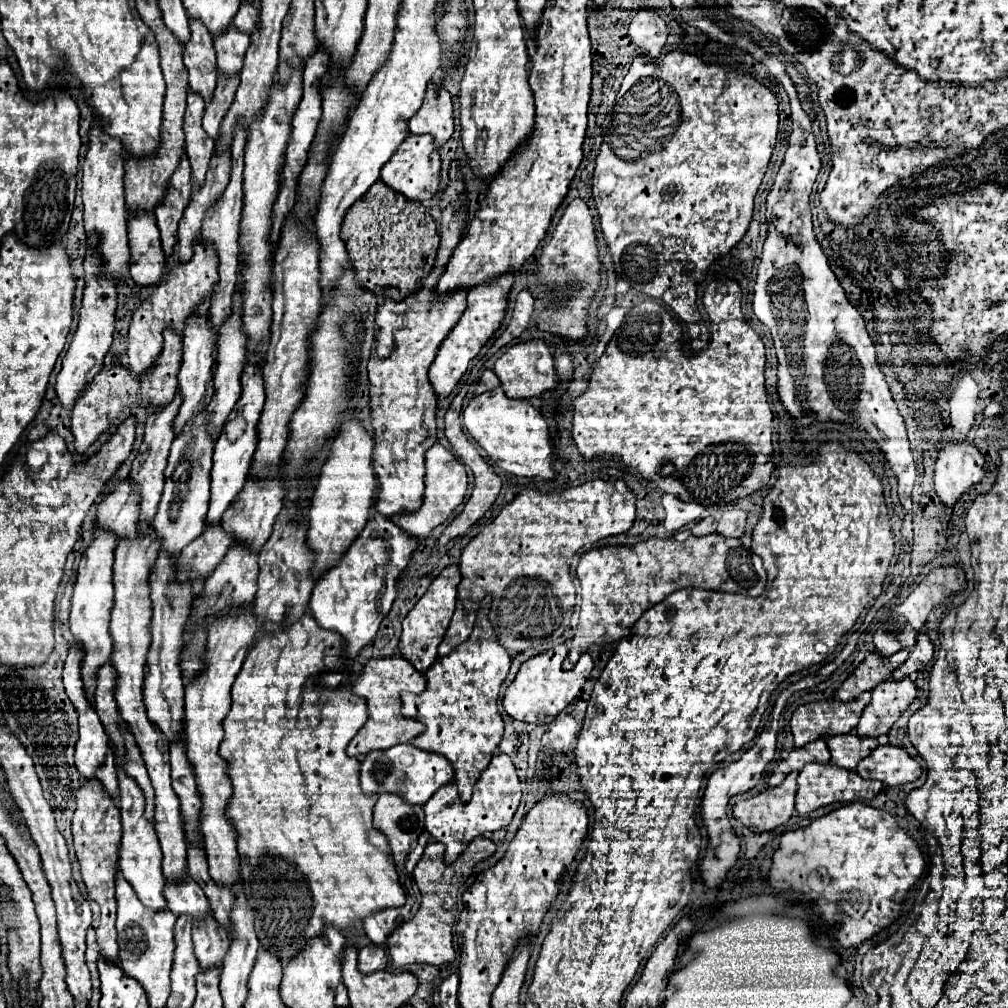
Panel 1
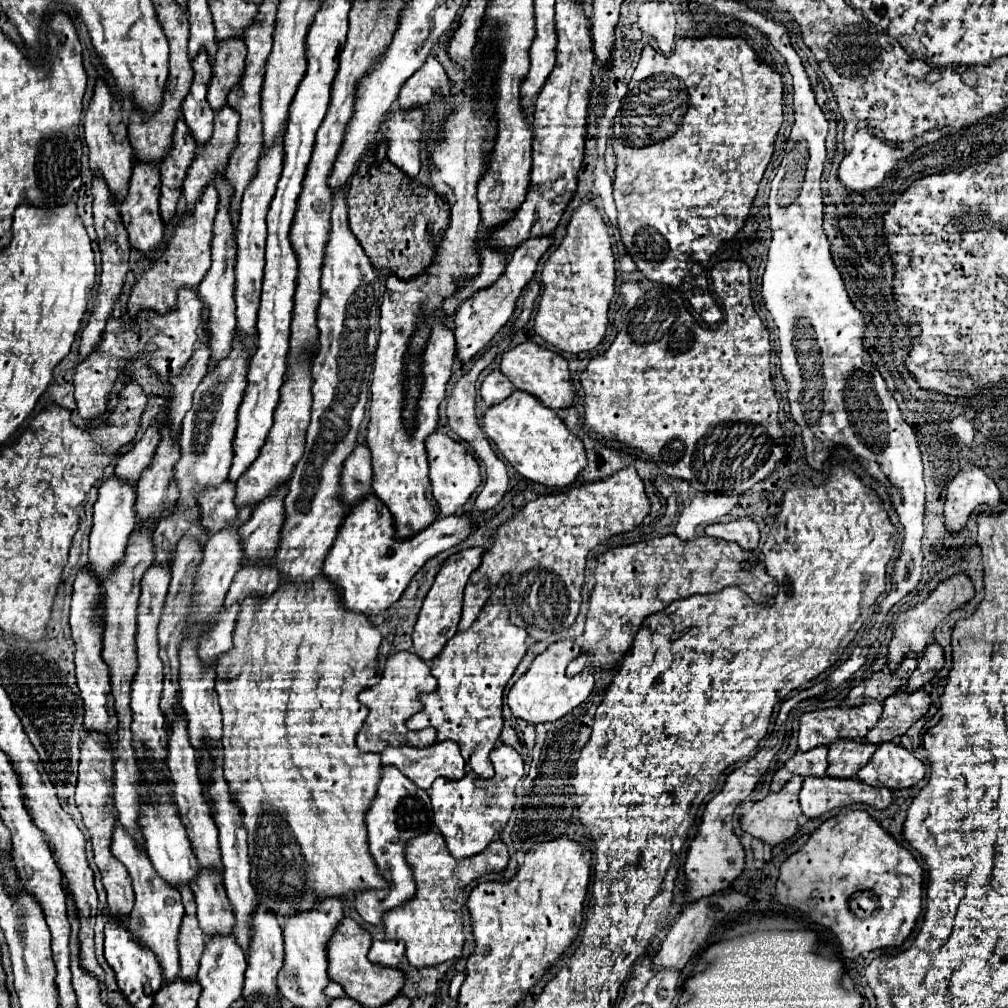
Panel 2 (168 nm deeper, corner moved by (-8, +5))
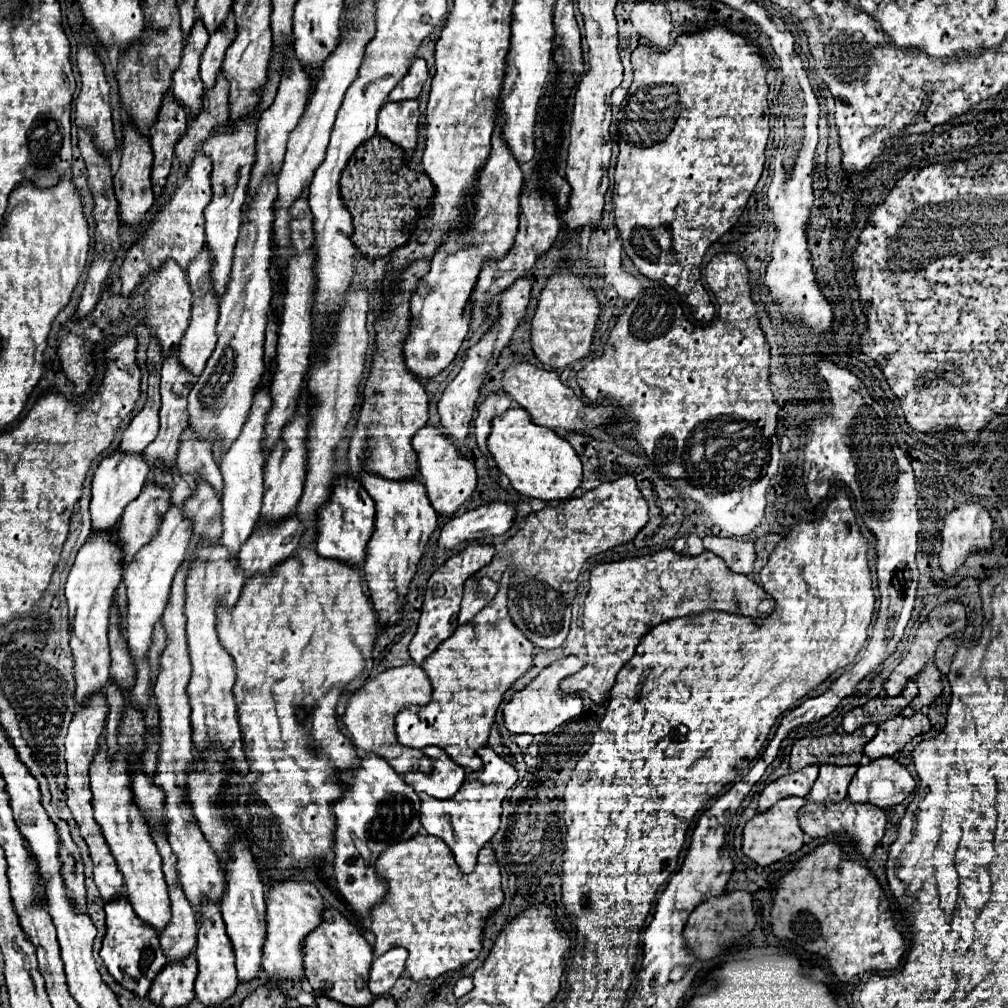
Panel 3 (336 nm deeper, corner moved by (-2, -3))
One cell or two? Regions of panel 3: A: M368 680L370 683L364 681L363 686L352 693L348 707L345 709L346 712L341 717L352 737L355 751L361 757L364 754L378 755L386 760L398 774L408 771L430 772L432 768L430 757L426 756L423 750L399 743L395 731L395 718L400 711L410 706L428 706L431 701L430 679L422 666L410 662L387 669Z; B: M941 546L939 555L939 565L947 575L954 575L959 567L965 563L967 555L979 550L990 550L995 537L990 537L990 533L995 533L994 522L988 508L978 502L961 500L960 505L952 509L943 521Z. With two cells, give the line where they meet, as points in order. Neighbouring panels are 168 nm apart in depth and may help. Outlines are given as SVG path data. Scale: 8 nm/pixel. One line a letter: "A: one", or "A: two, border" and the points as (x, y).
A: one
B: one

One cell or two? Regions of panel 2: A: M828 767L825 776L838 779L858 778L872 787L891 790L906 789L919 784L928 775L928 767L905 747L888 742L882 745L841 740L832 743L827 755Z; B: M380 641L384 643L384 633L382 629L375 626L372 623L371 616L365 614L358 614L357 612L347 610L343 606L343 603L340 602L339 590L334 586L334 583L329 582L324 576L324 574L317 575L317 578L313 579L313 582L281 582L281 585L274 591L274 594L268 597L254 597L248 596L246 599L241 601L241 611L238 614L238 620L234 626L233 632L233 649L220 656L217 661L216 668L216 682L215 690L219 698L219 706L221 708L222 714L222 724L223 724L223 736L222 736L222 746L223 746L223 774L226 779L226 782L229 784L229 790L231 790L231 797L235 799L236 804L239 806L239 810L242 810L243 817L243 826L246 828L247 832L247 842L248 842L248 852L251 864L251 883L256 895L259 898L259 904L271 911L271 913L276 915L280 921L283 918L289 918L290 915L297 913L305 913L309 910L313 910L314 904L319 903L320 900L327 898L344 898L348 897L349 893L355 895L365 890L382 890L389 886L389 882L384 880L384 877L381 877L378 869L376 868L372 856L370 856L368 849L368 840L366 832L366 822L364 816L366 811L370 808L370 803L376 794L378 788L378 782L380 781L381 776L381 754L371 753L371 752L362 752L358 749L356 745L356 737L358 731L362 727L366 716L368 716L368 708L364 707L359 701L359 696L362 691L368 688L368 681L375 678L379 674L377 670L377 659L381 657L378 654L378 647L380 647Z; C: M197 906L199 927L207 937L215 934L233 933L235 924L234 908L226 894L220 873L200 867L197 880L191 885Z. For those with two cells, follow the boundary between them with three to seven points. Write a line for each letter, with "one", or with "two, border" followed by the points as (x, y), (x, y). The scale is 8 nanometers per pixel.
A: two, border (877, 746), (869, 760), (855, 777)
B: one
C: one

